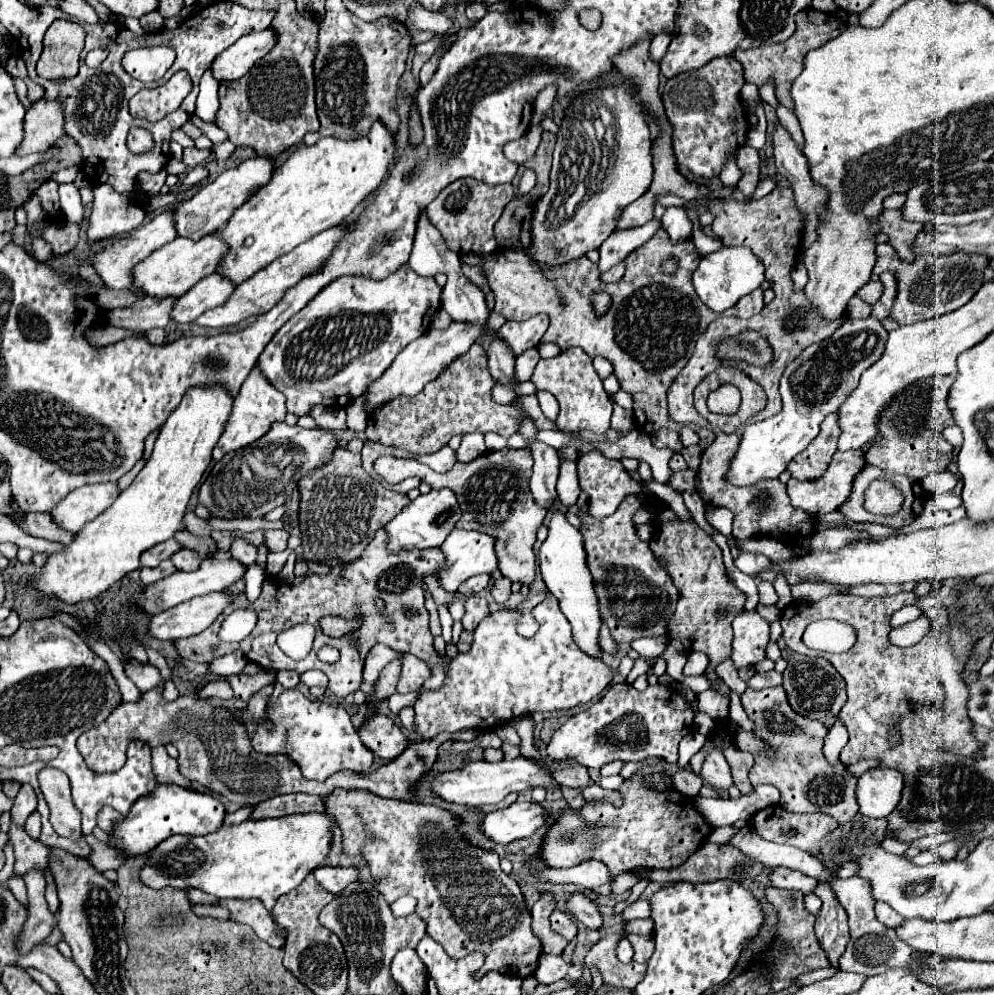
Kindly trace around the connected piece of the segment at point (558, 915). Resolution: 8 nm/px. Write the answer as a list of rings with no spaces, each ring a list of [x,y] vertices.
[[[556,909],[556,911],[552,913],[550,919],[552,919],[552,927],[554,927],[554,931],[562,933],[568,941],[572,941],[572,939],[576,937],[576,933],[578,933],[576,919],[572,919],[572,917],[566,913],[566,909]]]

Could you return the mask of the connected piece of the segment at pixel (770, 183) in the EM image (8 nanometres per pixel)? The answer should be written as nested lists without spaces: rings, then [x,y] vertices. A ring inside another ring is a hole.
[[[764,179],[764,181],[760,181],[760,183],[758,183],[758,189],[756,189],[756,193],[754,193],[754,197],[756,197],[756,199],[766,197],[768,193],[772,193],[772,191],[776,189],[776,185],[778,185],[776,179]]]

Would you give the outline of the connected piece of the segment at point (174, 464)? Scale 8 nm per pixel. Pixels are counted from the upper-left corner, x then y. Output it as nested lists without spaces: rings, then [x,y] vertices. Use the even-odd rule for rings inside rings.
[[[218,387],[218,389],[190,389],[190,393],[186,393],[186,397],[178,405],[178,409],[168,417],[168,421],[160,429],[152,457],[144,465],[144,469],[138,473],[138,477],[134,479],[130,489],[122,491],[118,495],[118,499],[104,513],[100,513],[96,519],[86,523],[74,535],[70,545],[66,545],[62,551],[48,555],[44,567],[38,573],[36,571],[24,573],[18,579],[20,587],[36,589],[44,597],[58,599],[58,601],[64,601],[68,605],[94,599],[100,593],[108,591],[116,581],[120,581],[130,571],[140,569],[140,555],[146,549],[174,537],[174,533],[178,533],[178,531],[184,531],[184,515],[186,515],[188,501],[190,501],[196,485],[200,483],[206,467],[212,461],[212,449],[214,449],[218,437],[222,435],[222,429],[226,425],[226,415],[230,415],[232,403],[234,403],[234,399],[222,387]]]

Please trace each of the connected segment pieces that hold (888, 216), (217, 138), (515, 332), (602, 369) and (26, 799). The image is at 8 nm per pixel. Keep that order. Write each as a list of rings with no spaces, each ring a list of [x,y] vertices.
[[[884,211],[878,221],[880,231],[890,235],[890,245],[896,249],[896,253],[906,261],[914,261],[914,255],[908,245],[916,239],[918,231],[922,229],[922,223],[906,221],[902,217],[902,211]]]
[[[196,115],[190,117],[190,121],[206,135],[214,145],[223,143],[228,139],[227,134],[214,124],[204,123]]]
[[[534,315],[528,321],[508,321],[496,335],[498,339],[502,339],[510,351],[518,357],[520,353],[524,353],[526,349],[538,347],[542,335],[548,329],[548,317],[546,315]]]
[[[594,357],[594,369],[598,371],[600,379],[606,379],[608,375],[612,375],[612,373],[614,373],[612,363],[610,363],[608,359],[604,359],[604,357]]]
[[[22,785],[18,797],[14,799],[14,807],[12,807],[12,819],[16,825],[20,825],[24,829],[26,819],[36,811],[36,793],[30,785]]]

